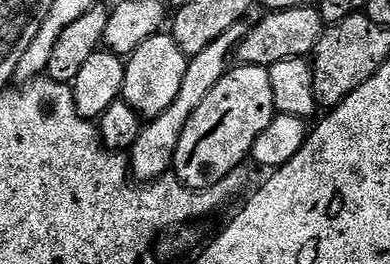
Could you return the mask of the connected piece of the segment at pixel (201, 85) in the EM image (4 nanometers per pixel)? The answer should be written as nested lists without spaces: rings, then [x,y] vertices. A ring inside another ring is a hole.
[[[246,21],[233,24],[233,28],[229,28],[229,32],[223,33],[222,36],[217,36],[217,40],[213,40],[213,44],[209,44],[209,48],[197,52],[197,56],[189,59],[185,68],[185,80],[181,82],[181,92],[177,96],[177,100],[173,100],[173,104],[169,104],[169,108],[165,108],[165,112],[161,112],[161,116],[150,119],[137,136],[135,143],[131,145],[129,165],[132,175],[140,183],[150,184],[164,177],[172,169],[177,144],[181,140],[181,132],[185,132],[185,124],[189,124],[193,112],[197,112],[197,108],[201,108],[205,96],[209,96],[209,92],[213,92],[213,88],[217,88],[220,80],[227,75],[233,62],[233,55],[238,51],[239,42],[246,37],[248,29]]]

